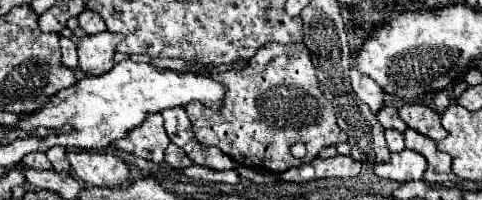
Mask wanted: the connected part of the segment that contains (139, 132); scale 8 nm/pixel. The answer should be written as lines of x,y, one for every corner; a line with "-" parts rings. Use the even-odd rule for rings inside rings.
160,114
146,116
146,120
140,126
132,128
132,132
128,132
124,138
114,142
116,148
152,160
156,164
164,160
164,150
168,144
170,140
164,130
164,120

